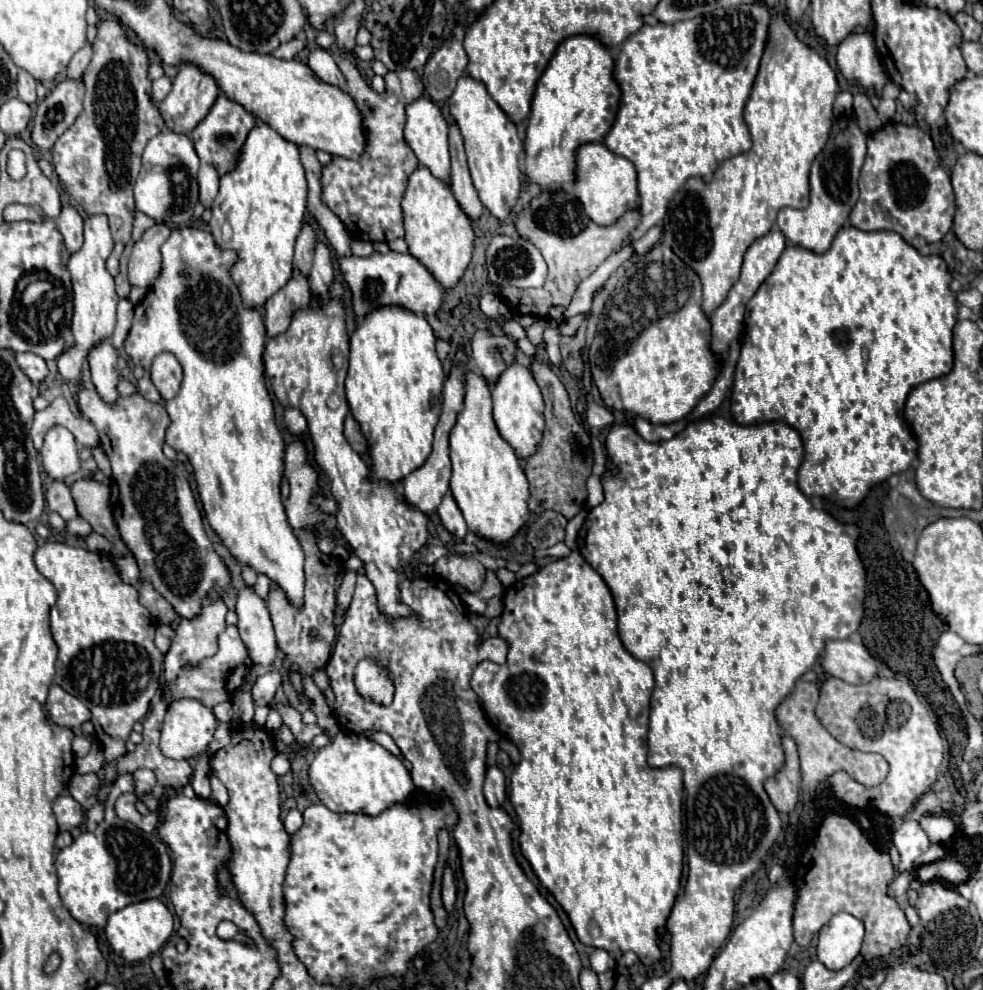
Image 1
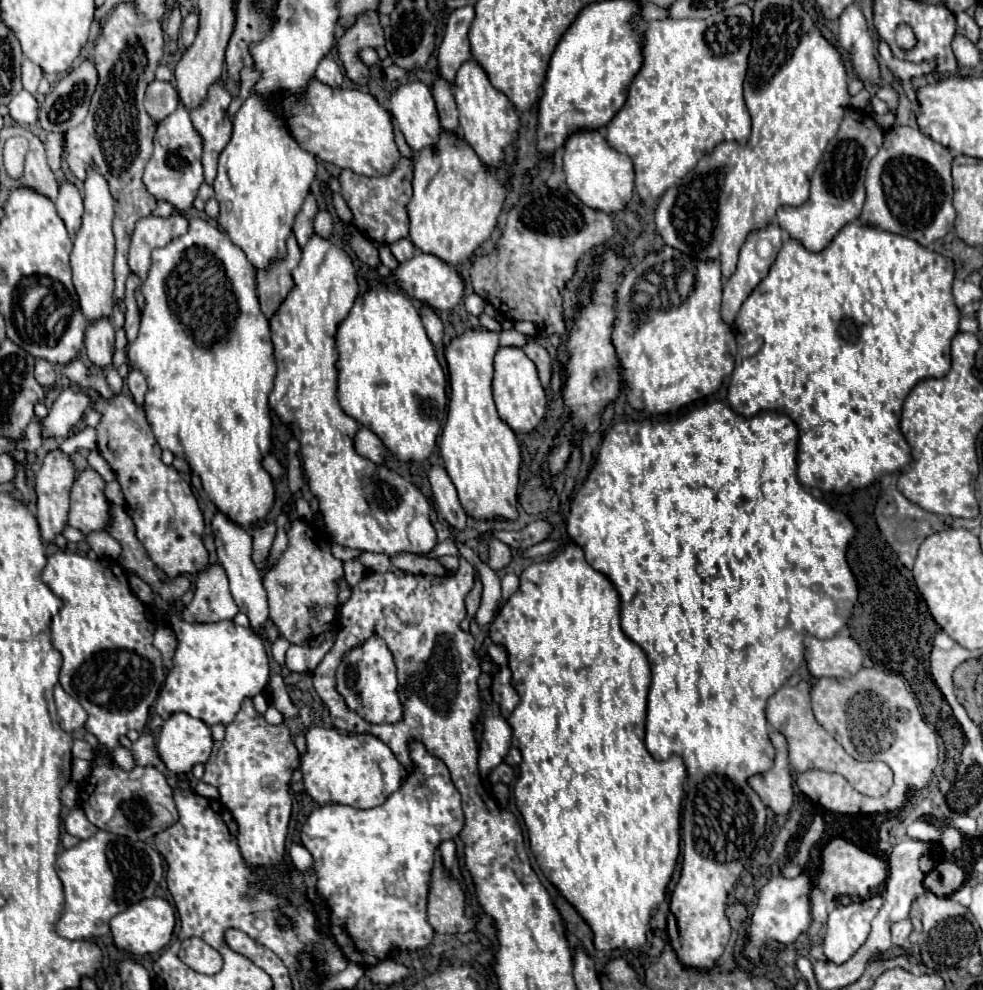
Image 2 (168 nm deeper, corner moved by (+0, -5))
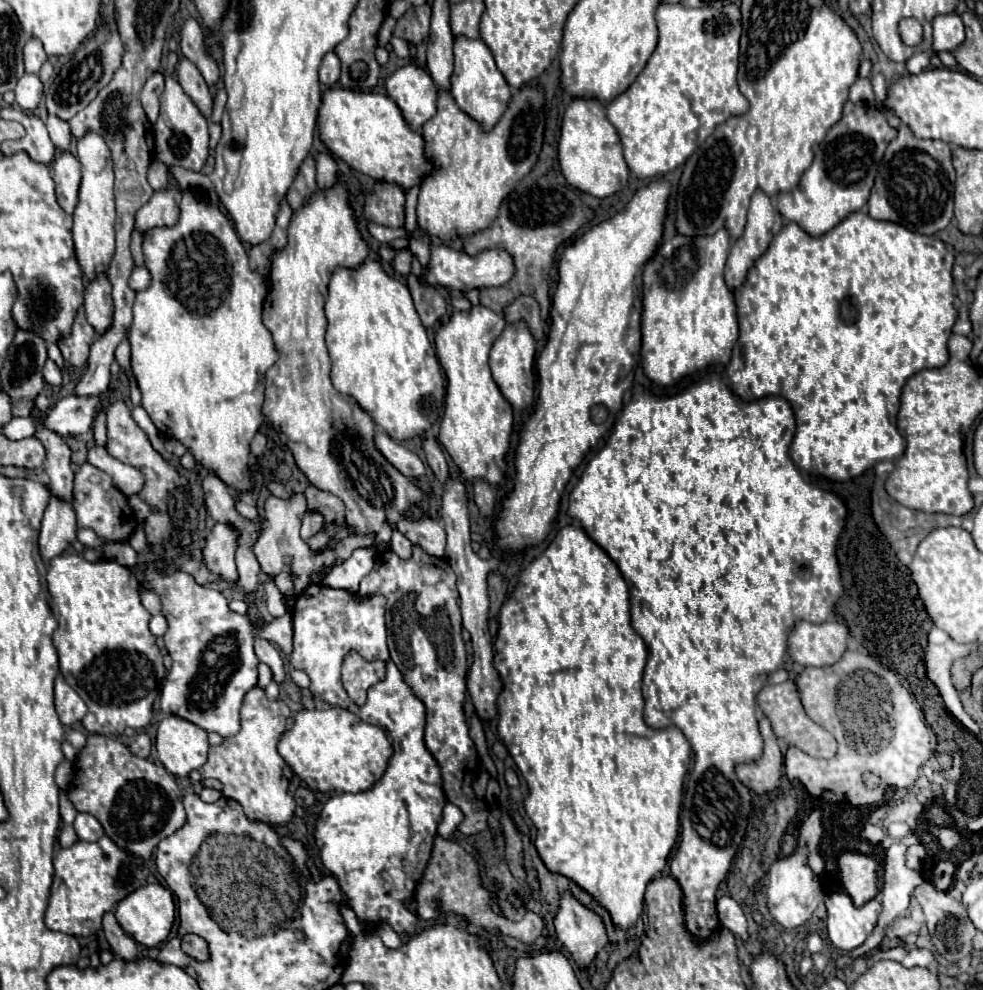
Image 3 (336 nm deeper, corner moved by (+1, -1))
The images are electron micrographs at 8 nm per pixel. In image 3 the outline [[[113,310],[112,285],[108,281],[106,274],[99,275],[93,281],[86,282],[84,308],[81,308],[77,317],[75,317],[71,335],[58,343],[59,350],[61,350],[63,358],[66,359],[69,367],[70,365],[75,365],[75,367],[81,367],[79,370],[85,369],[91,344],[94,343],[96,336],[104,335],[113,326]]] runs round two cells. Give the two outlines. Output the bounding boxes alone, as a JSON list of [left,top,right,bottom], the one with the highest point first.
[[84,274,114,336],[58,308,95,370]]

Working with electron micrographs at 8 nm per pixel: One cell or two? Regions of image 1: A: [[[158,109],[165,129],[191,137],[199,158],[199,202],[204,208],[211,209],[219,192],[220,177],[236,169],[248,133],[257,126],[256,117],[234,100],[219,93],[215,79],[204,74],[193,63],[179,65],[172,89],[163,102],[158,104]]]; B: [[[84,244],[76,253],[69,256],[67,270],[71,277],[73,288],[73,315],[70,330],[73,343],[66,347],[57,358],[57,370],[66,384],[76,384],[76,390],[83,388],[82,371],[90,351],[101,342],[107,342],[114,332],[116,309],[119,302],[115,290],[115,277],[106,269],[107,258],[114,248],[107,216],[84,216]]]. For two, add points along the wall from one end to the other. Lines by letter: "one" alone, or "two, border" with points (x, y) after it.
A: two, border (219, 93), (210, 109), (191, 130), (189, 135)
B: one

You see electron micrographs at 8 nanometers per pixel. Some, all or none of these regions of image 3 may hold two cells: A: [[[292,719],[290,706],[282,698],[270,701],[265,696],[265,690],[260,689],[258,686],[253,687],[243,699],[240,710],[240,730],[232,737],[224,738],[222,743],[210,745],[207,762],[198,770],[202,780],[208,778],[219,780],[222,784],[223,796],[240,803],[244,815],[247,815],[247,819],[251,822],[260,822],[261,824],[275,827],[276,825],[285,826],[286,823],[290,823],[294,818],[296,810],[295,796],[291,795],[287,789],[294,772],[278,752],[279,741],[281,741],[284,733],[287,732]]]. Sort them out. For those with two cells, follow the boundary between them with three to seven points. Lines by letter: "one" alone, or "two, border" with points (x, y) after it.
A: one

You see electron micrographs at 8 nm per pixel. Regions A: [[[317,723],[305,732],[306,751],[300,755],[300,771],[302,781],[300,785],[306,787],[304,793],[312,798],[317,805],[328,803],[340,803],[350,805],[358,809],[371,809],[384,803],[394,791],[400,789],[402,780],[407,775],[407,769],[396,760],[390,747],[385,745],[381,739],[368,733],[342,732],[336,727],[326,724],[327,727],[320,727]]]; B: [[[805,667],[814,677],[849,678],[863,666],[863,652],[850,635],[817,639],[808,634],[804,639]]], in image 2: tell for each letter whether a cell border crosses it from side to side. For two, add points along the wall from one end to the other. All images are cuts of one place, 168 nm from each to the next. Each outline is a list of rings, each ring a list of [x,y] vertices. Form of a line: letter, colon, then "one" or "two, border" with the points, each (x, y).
A: one
B: one

